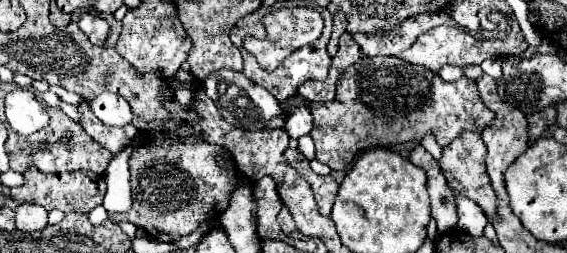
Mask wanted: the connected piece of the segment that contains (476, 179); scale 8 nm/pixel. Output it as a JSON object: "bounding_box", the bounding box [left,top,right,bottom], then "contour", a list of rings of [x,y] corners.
{"bounding_box":[439,132,495,218],"contour":[[[477,132],[459,134],[449,146],[443,148],[439,166],[441,166],[441,172],[445,174],[447,182],[453,188],[463,186],[463,194],[467,198],[475,200],[489,218],[495,216],[495,194],[493,194],[493,188],[491,188],[491,182],[489,182],[489,176],[485,170],[485,144],[481,140],[481,134],[477,134]]]}

